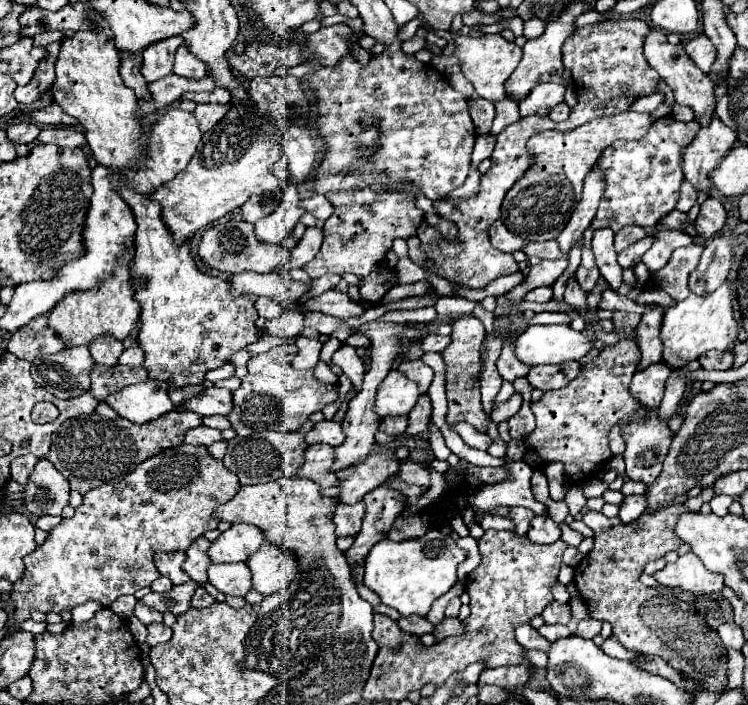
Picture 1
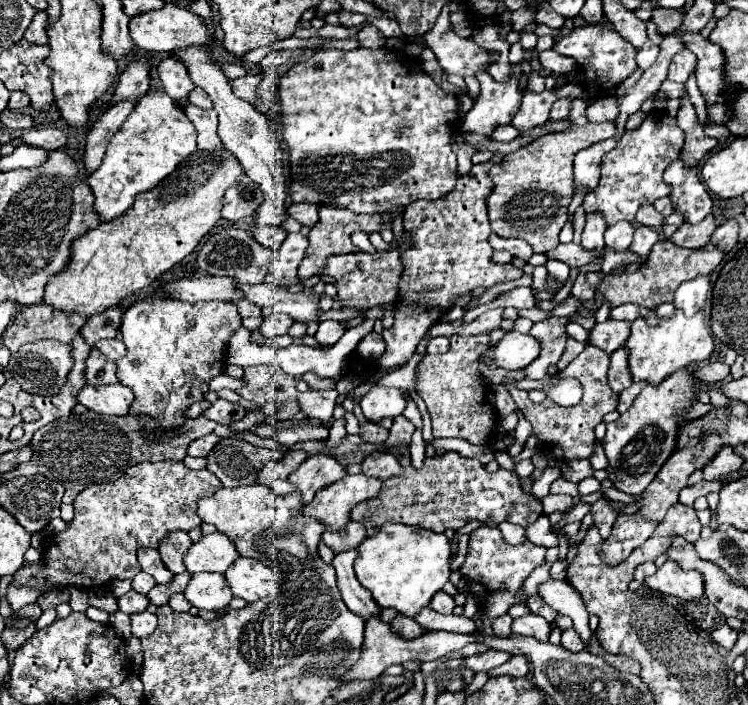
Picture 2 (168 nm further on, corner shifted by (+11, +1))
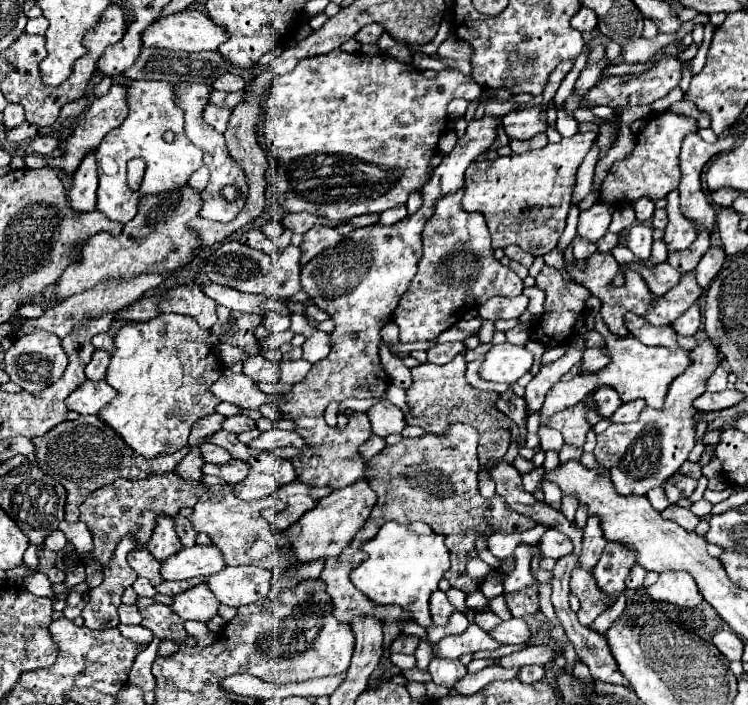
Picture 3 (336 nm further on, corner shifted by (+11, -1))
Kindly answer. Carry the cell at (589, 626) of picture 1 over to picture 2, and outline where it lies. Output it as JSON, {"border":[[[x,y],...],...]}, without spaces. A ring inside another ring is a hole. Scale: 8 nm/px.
{"border":[[[570,627],[570,629],[566,629],[566,631],[562,633],[562,645],[564,645],[566,649],[570,649],[570,651],[582,651],[582,649],[584,649],[584,643],[580,641],[580,635],[576,633],[574,627]]]}

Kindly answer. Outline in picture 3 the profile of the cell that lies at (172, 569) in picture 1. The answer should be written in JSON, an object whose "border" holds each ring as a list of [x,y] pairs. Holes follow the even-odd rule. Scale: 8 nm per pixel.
{"border":[[[134,549],[128,553],[128,565],[140,575],[146,577],[154,587],[162,583],[160,561],[156,561],[148,549]]]}

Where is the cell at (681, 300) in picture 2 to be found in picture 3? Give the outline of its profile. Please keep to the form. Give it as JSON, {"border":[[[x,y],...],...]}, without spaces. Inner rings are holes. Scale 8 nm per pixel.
{"border":[[[692,305],[684,315],[680,315],[674,323],[672,323],[674,331],[682,337],[686,335],[696,335],[700,331],[700,309],[698,305]]]}

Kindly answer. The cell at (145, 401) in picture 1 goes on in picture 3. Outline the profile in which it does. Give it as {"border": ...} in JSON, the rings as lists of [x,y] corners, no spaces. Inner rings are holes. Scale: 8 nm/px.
{"border":[[[84,381],[80,389],[72,391],[66,399],[66,407],[80,415],[98,415],[112,399],[116,391],[106,381]]]}

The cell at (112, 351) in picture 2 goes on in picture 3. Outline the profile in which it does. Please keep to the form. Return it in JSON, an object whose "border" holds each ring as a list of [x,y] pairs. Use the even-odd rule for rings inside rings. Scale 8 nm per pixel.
{"border":[[[100,333],[100,335],[94,335],[94,337],[92,337],[92,345],[94,345],[96,349],[104,349],[104,351],[112,353],[114,341],[112,341],[112,335],[110,335],[110,333]]]}

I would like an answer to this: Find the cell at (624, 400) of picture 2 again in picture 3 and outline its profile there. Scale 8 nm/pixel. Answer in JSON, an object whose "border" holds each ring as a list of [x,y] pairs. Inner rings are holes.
{"border":[[[642,399],[632,401],[632,403],[624,403],[610,419],[612,419],[614,423],[632,423],[632,421],[638,419],[638,415],[640,415],[640,411],[642,411],[644,407],[646,407],[646,403],[644,403]]]}

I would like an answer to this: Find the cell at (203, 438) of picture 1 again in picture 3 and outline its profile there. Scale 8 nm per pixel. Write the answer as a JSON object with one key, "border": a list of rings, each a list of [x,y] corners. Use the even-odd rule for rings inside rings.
{"border":[[[204,443],[204,445],[200,447],[200,451],[202,451],[202,457],[204,457],[204,461],[206,461],[206,463],[224,465],[224,463],[228,463],[228,461],[232,459],[232,457],[230,457],[230,453],[228,453],[226,449],[222,449],[222,447],[214,445],[214,443]]]}

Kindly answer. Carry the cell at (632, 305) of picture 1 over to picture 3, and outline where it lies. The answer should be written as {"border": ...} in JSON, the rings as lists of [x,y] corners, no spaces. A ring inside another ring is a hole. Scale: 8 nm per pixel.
{"border":[[[636,313],[624,315],[624,325],[628,327],[632,337],[636,337],[640,343],[644,343],[648,347],[668,347],[668,349],[678,347],[676,333],[670,325],[656,327],[656,325],[648,323],[644,317],[640,317]]]}

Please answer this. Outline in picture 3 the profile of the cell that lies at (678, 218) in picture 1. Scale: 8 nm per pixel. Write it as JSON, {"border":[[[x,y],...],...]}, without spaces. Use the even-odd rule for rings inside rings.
{"border":[[[642,197],[642,199],[638,199],[634,205],[634,211],[636,211],[636,219],[638,221],[648,221],[648,219],[652,219],[652,215],[654,215],[654,203],[652,203],[652,199],[648,199],[648,197]]]}

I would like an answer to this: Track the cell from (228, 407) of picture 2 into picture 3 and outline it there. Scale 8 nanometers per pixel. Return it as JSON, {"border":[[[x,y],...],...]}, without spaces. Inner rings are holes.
{"border":[[[234,415],[234,417],[226,417],[222,429],[238,435],[238,433],[244,433],[244,431],[252,431],[252,429],[256,429],[256,423],[254,423],[254,419],[246,417],[246,415]]]}

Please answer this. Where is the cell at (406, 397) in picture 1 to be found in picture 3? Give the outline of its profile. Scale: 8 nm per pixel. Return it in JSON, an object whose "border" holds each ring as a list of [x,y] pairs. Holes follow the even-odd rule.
{"border":[[[380,399],[376,401],[368,411],[366,411],[370,425],[372,425],[372,433],[378,437],[388,437],[392,433],[402,433],[404,429],[404,413],[392,405],[388,399]]]}

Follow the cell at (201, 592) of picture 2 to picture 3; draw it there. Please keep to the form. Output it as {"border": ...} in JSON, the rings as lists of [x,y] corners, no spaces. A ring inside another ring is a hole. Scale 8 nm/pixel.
{"border":[[[196,585],[172,597],[170,609],[184,621],[192,619],[192,621],[208,623],[212,617],[216,617],[218,605],[220,603],[216,603],[216,597],[212,595],[212,591],[208,591],[208,585]]]}

